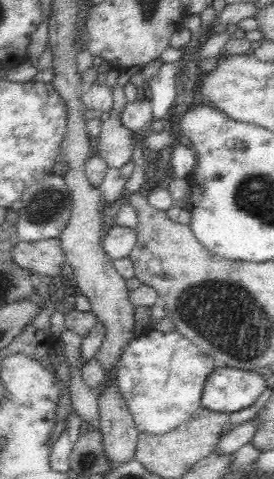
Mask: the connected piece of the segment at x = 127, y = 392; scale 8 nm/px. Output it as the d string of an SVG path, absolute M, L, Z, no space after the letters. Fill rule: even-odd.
M147 329L128 342L128 346L122 350L122 356L118 358L116 368L105 374L104 380L98 384L96 394L100 396L110 383L116 383L118 393L124 397L124 402L139 432L161 435L174 430L200 410L204 382L215 367L216 363L210 355L203 353L198 346L178 331Z

